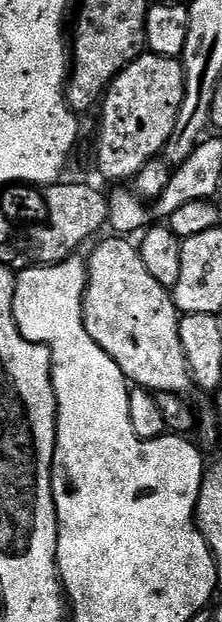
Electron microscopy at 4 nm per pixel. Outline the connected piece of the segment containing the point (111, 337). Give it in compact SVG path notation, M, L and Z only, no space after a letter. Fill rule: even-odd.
M112 235L109 238L109 241L102 242L89 257L86 257L88 282L84 288L84 329L90 335L90 339L94 339L94 343L98 343L98 347L102 347L102 351L106 351L106 355L110 355L110 359L114 359L114 363L118 363L118 367L124 372L125 378L133 386L149 391L184 395L187 389L191 390L193 388L193 384L191 377L188 375L188 364L185 362L185 355L180 343L180 317L175 303L172 302L171 292L164 289L162 283L158 283L158 279L154 279L154 275L150 275L150 271L146 271L146 263L142 263L139 248L133 242L132 245L128 242L131 240L120 235Z

